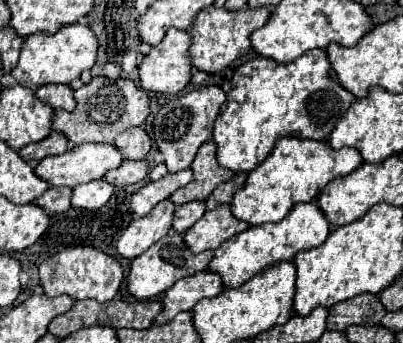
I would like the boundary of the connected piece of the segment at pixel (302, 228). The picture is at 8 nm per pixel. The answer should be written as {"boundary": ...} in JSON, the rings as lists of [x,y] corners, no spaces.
{"boundary":[[[315,202],[297,204],[281,222],[251,226],[249,230],[235,234],[227,242],[223,242],[215,250],[209,270],[217,272],[223,278],[225,288],[237,288],[237,286],[245,284],[247,280],[251,280],[261,270],[265,270],[267,266],[277,264],[281,260],[293,260],[297,252],[321,246],[327,240],[329,232],[331,232],[331,224],[325,218],[325,214],[321,214],[321,210]]]}

